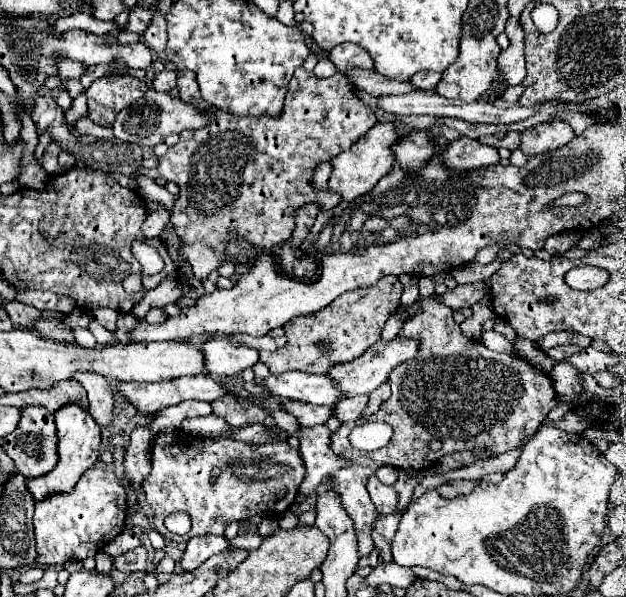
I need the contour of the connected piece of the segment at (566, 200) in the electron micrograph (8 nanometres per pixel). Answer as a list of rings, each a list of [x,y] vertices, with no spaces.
[[[569,193],[569,195],[559,197],[559,199],[553,201],[551,205],[557,205],[557,207],[577,207],[577,205],[581,205],[585,199],[587,199],[587,195],[583,195],[583,193]]]

